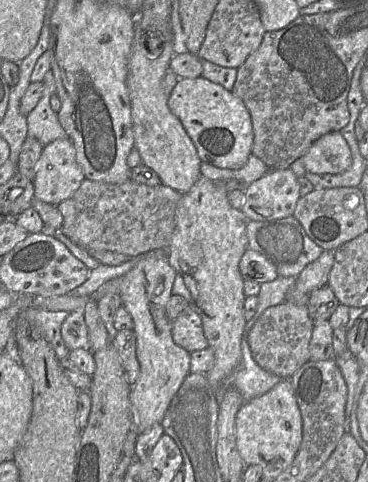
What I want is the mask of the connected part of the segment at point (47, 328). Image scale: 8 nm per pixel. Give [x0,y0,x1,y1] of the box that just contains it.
[22,307,70,360]

